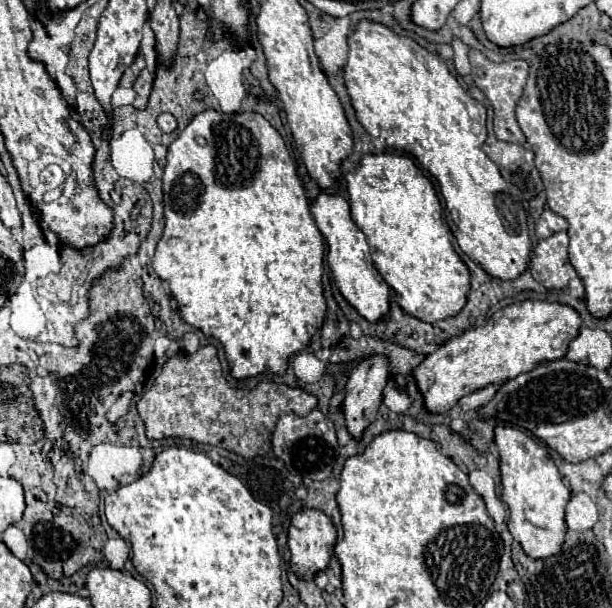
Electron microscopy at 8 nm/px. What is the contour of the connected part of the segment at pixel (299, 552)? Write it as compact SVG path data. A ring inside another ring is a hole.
M300 509L290 523L288 529L288 547L290 547L290 567L300 579L312 579L318 571L326 569L330 563L330 555L336 543L336 527L332 519L320 509Z

